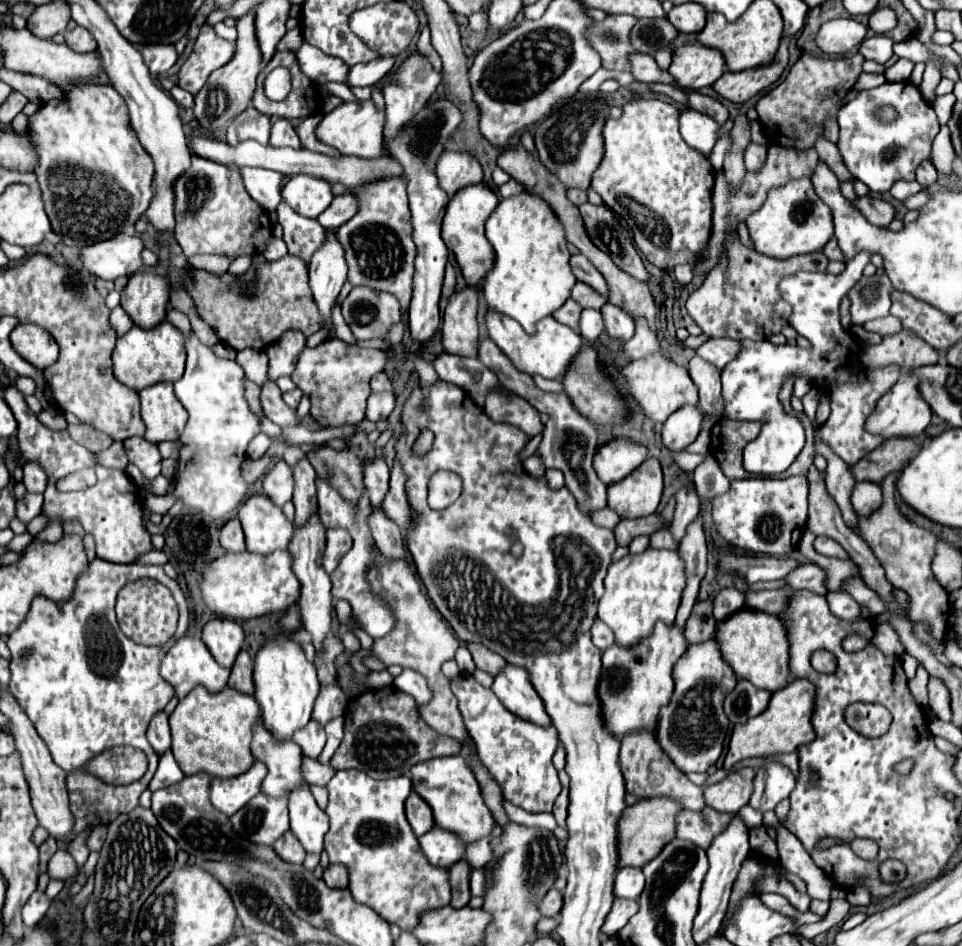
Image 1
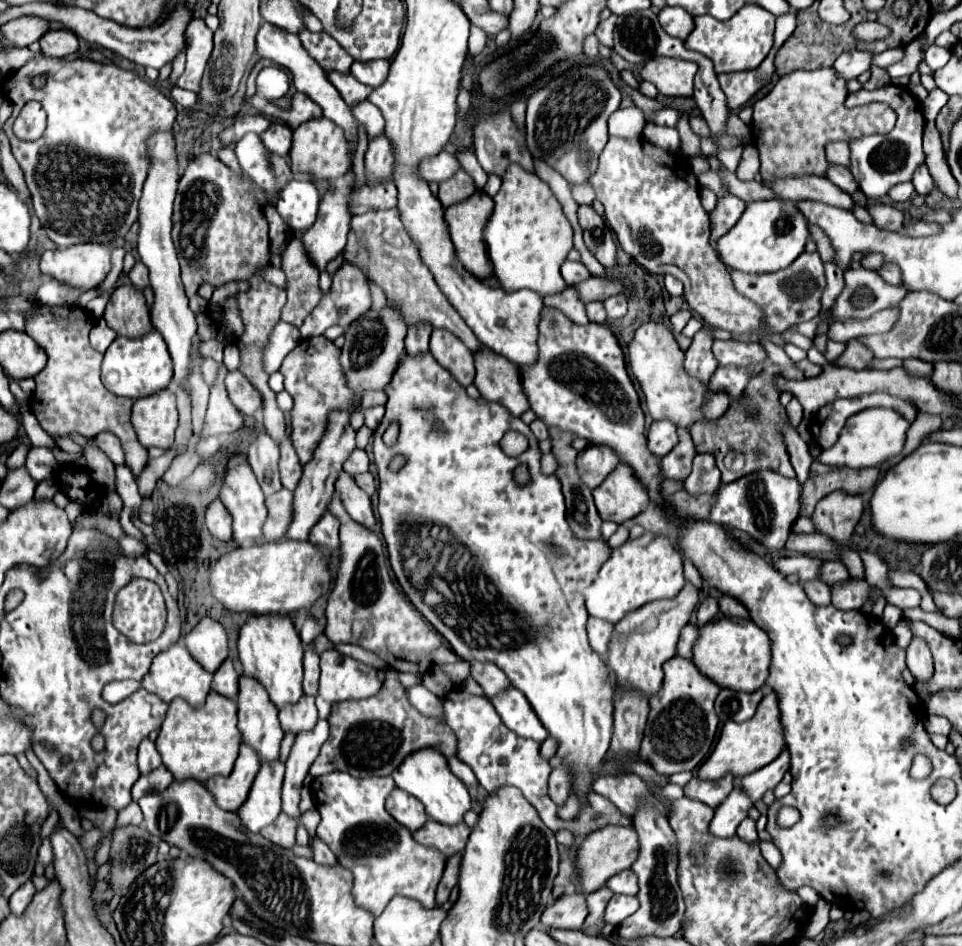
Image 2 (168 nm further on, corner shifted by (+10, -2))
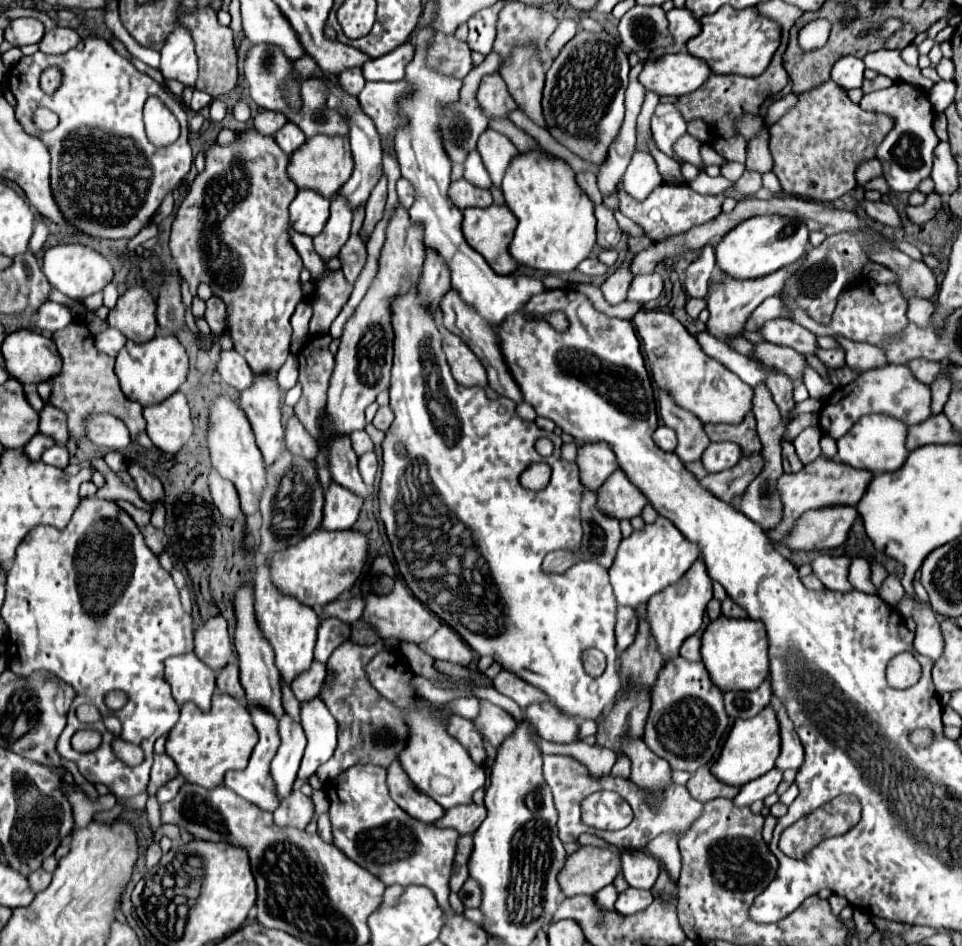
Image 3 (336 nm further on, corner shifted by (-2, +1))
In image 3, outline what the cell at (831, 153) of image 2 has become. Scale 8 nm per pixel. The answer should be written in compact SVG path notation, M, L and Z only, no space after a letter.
M868 160L868 162L862 162L856 170L856 180L860 186L868 184L870 180L874 178L880 178L882 176L882 164L878 160Z

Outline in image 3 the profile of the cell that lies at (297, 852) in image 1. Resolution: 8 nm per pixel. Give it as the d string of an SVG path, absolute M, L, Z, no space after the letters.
M294 790L274 812L274 822L278 826L292 826L304 830L306 824L314 816L314 802L312 798L304 796L300 790Z

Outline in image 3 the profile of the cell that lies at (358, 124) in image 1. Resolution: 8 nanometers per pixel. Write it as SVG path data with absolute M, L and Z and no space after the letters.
M316 136L306 140L306 144L290 156L288 178L292 178L292 182L300 190L314 190L324 198L332 198L344 186L344 182L352 176L352 168L354 168L354 162L352 162L348 138Z

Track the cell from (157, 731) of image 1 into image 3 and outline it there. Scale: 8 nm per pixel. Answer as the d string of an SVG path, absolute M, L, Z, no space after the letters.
M166 754L162 756L154 756L154 764L152 764L152 772L150 772L150 784L148 784L148 794L156 794L156 790L160 790L166 782L170 782L172 778L178 776L178 768L172 762L172 758L168 758Z

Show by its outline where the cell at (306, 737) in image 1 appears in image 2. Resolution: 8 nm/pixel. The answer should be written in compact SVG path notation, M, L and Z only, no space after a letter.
M300 697L296 705L290 705L290 709L280 711L280 723L284 733L304 733L312 731L312 725L316 725L318 713L312 697Z

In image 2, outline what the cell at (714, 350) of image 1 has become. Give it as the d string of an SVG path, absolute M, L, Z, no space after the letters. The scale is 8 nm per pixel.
M714 341L712 353L720 365L752 365L766 359L762 345L740 341Z

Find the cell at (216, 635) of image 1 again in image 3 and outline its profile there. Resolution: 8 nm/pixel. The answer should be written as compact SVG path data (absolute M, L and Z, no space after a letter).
M222 616L208 618L194 632L194 652L214 672L220 672L226 666L232 656L232 640L228 634L228 624Z

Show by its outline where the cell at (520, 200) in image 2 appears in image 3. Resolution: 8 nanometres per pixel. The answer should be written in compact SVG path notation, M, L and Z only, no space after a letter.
M542 150L520 152L512 158L502 180L506 206L518 218L510 254L518 264L544 272L572 272L590 256L596 244L594 202L576 182L574 170L558 156Z

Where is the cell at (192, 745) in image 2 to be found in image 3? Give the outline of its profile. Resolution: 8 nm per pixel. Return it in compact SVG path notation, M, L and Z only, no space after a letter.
M214 694L212 696L212 708L210 712L202 712L196 704L186 702L180 708L180 720L178 724L170 730L168 734L168 742L166 742L166 754L176 762L180 774L192 782L192 784L200 784L204 788L212 788L222 784L224 774L228 770L244 770L244 766L248 764L248 758L254 750L258 742L258 732L250 720L250 712L244 704L236 702L236 698L228 698L228 694Z

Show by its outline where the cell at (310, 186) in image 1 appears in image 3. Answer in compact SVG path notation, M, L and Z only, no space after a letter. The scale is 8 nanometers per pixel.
M300 190L294 202L290 204L290 226L314 238L322 232L330 214L330 200L320 196L314 190Z

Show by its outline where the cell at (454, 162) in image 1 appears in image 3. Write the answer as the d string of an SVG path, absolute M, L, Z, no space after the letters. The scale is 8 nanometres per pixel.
M464 178L450 184L448 196L454 202L454 206L458 206L460 210L470 208L470 206L476 206L476 208L492 206L492 194L488 190L482 190L482 188L474 186L474 184L470 184Z

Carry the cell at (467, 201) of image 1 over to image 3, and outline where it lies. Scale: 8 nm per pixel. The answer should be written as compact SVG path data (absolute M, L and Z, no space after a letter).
M492 204L490 208L466 208L462 220L462 232L468 242L478 254L484 256L484 260L490 264L490 268L498 274L512 274L516 270L514 258L508 254L508 246L512 242L512 234L516 230L516 216L506 208L506 206L496 206Z

